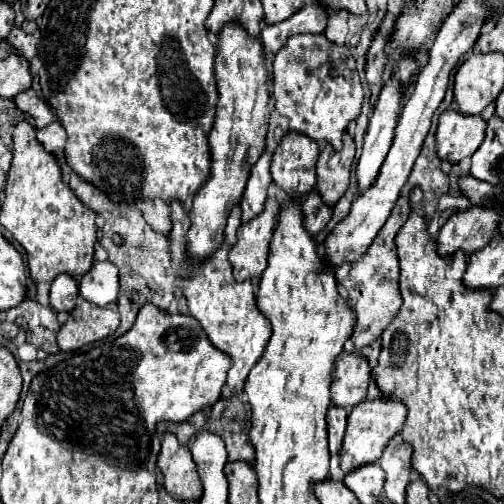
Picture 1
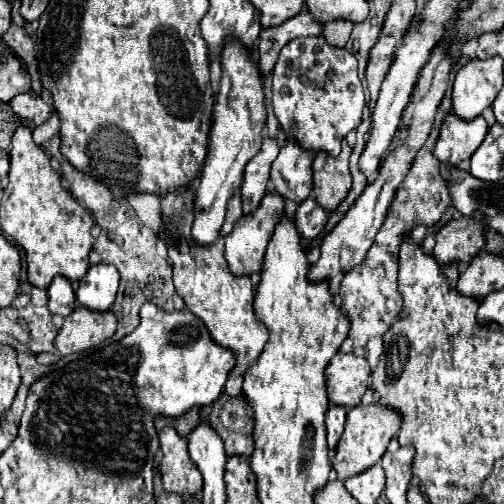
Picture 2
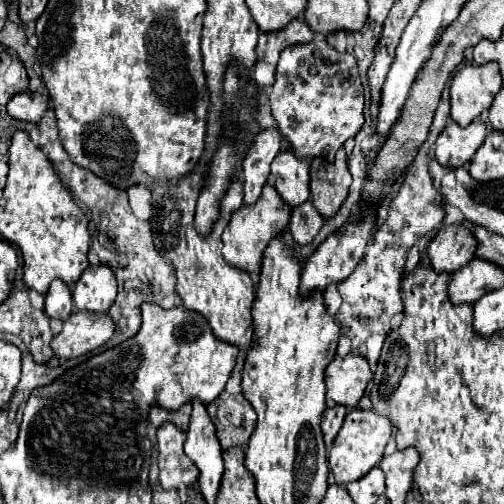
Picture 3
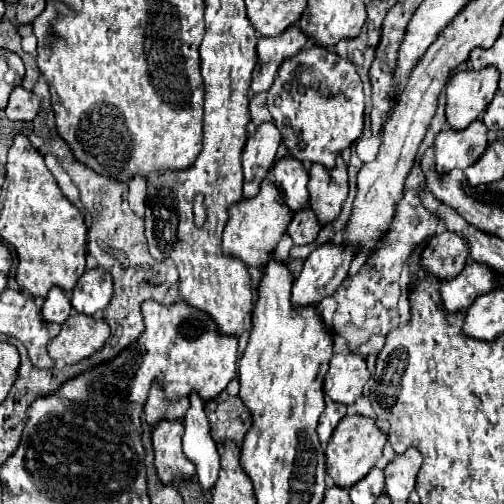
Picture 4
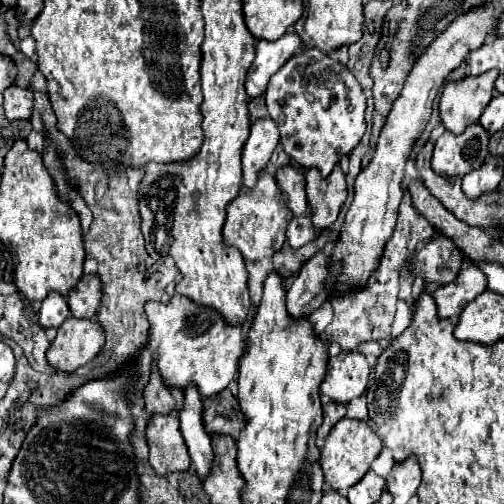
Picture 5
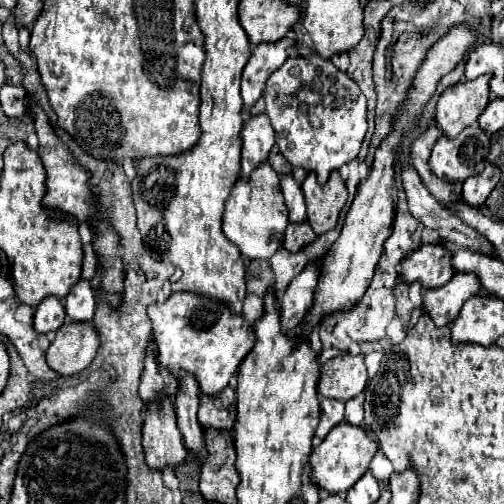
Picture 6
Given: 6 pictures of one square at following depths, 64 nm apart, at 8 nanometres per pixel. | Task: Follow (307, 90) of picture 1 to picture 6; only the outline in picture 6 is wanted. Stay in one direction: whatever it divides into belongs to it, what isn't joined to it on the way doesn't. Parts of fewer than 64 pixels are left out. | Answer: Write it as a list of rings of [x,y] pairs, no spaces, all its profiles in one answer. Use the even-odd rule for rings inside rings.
[[[290,58],[278,68],[266,84],[264,100],[266,100],[266,114],[274,128],[276,144],[280,154],[294,166],[304,168],[306,172],[316,172],[318,184],[324,186],[328,176],[340,170],[344,164],[352,162],[358,156],[362,140],[366,136],[366,98],[360,92],[358,84],[344,72],[340,72],[330,60],[316,62],[318,64],[318,78],[322,86],[318,92],[298,92],[302,86],[300,78],[296,76],[298,62],[304,58]],[[316,114],[322,120],[322,128],[314,130],[310,126],[310,116]]]

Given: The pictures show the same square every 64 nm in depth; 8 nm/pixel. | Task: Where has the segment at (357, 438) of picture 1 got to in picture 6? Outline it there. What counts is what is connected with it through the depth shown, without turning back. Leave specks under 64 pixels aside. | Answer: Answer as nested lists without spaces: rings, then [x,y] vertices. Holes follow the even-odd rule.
[[[342,422],[336,428],[332,428],[332,432],[322,440],[320,446],[312,448],[310,480],[312,480],[312,484],[316,484],[320,490],[326,490],[328,494],[344,496],[364,476],[376,450],[378,450],[378,444],[372,442],[360,426]]]

